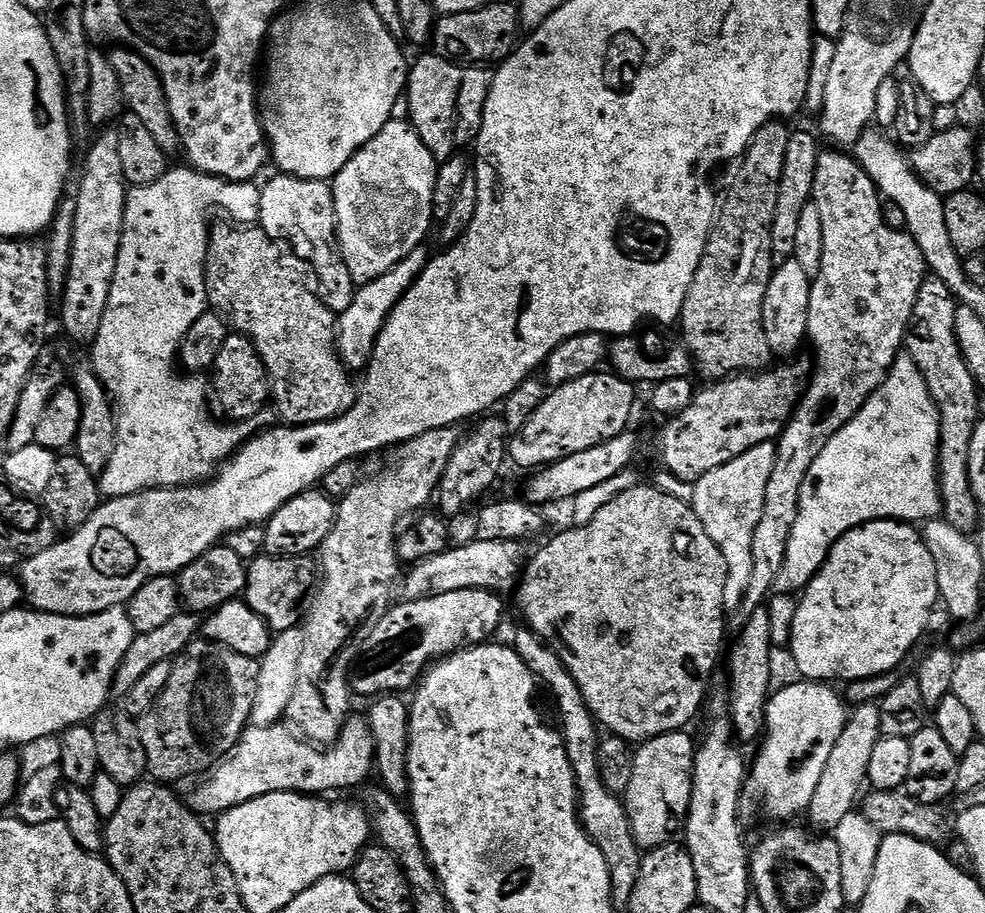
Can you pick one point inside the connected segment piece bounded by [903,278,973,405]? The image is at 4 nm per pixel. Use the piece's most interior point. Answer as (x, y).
(931, 343)

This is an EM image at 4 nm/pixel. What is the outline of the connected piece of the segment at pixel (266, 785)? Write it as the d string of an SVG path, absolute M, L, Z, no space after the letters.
M349 717L339 738L325 748L296 737L286 725L252 724L244 729L236 749L220 761L220 813L271 792L332 794L328 792L354 787L356 772L364 780L374 770L376 744L365 717Z

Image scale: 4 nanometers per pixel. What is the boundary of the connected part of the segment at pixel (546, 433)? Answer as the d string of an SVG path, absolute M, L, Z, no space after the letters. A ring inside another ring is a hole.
M601 373L595 379L583 376L555 387L545 395L542 406L538 406L527 421L528 432L524 439L511 441L511 463L536 470L629 431L632 407L636 404L636 392L632 388L635 387L618 374L604 379Z

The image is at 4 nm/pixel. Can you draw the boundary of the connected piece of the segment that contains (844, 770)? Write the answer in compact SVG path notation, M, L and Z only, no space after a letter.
M857 703L848 713L848 721L834 742L834 751L826 764L826 770L822 770L822 778L818 782L818 790L814 790L814 798L810 798L806 815L816 830L835 830L842 818L850 814L857 807L861 799L860 787L865 787L868 771L870 770L870 758L874 746L878 746L881 740L879 728L879 703Z

